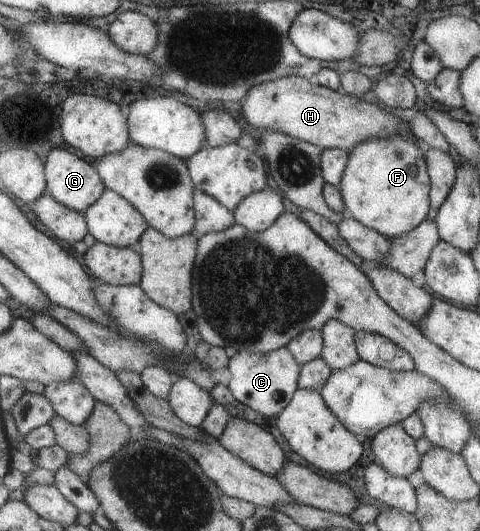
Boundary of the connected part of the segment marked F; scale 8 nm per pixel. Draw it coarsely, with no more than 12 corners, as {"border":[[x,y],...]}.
{"border":[[418,140],[348,149],[345,213],[390,239],[425,221],[431,186]]}

